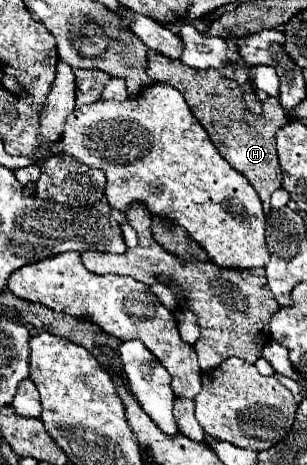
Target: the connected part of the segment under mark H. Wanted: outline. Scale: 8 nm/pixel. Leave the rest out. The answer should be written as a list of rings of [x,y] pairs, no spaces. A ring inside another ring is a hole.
[[[156,51],[148,53],[148,75],[154,81],[164,81],[182,93],[188,107],[192,109],[192,115],[208,131],[212,143],[218,147],[222,157],[236,171],[250,177],[250,183],[254,185],[264,203],[264,213],[268,213],[270,195],[282,187],[282,169],[276,155],[276,133],[289,120],[278,99],[268,96],[266,101],[260,103],[262,105],[260,115],[250,113],[244,107],[242,99],[244,91],[234,79],[222,77],[218,69],[194,69],[182,65],[182,61],[168,59],[166,55]],[[260,119],[264,121],[264,125],[260,125]]]

